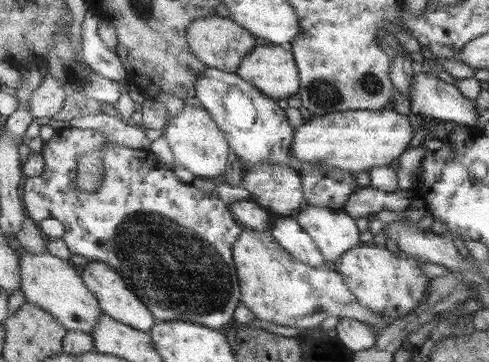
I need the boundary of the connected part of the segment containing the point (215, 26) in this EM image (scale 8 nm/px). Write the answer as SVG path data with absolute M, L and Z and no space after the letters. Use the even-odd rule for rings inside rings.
M221 16L198 19L189 26L187 38L192 46L193 54L197 55L208 67L236 74L240 70L243 58L249 56L259 45L259 38L239 23Z

